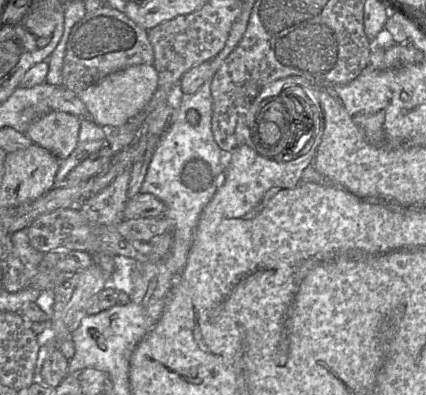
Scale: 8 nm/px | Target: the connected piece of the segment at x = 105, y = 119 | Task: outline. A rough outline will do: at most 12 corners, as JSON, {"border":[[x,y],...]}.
{"border":[[154,65],[109,74],[77,95],[91,120],[114,128],[145,110]]}

